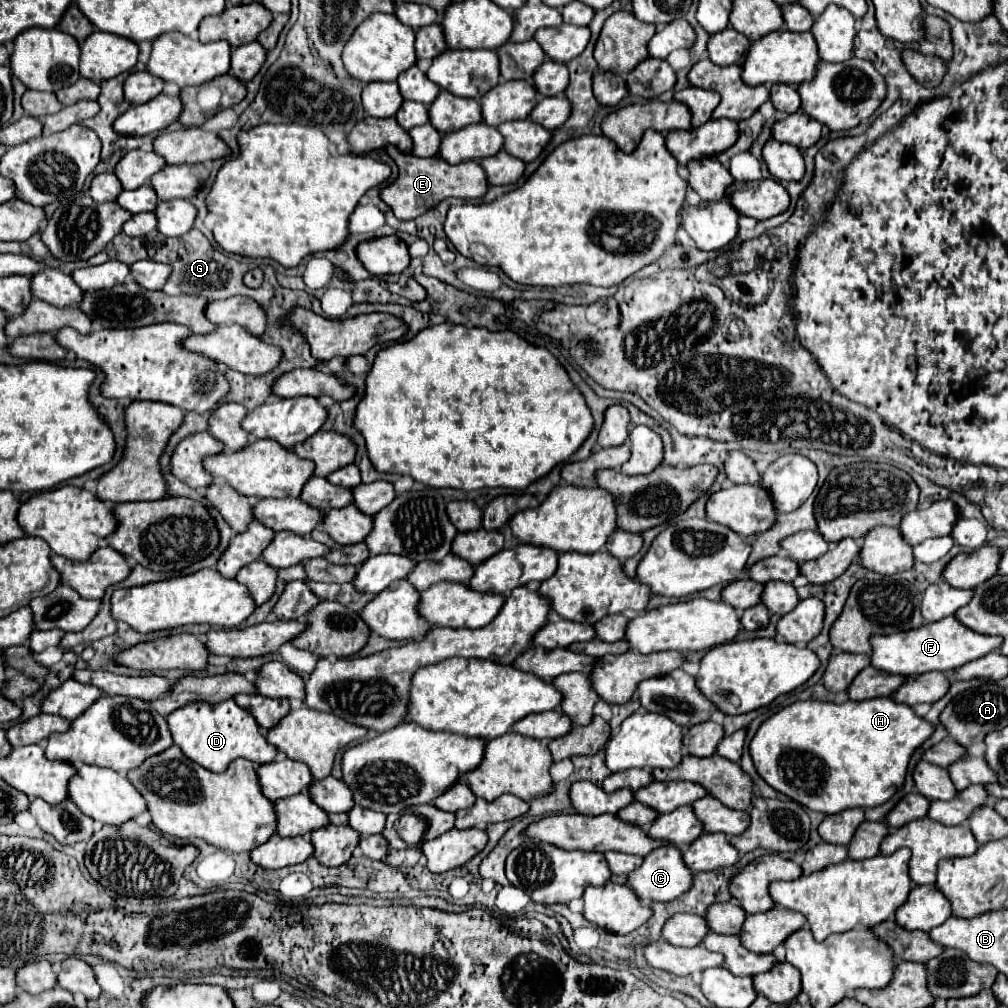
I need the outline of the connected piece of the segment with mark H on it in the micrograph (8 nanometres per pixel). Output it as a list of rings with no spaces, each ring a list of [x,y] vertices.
[[[889,697],[841,705],[797,701],[767,719],[749,749],[757,773],[773,789],[803,807],[835,815],[853,807],[887,803],[905,783],[911,755],[933,731],[935,725]]]

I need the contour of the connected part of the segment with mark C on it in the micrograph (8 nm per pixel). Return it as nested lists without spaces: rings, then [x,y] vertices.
[[[675,845],[659,847],[655,851],[651,851],[643,859],[643,865],[629,875],[629,887],[643,901],[669,901],[669,899],[677,899],[677,895],[683,895],[687,889],[691,889],[691,883],[693,883],[693,873],[683,863],[683,853]]]

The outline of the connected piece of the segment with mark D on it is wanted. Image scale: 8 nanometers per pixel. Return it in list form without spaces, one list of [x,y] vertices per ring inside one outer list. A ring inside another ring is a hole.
[[[233,699],[209,705],[209,703],[189,703],[167,717],[173,741],[181,751],[195,763],[215,773],[221,773],[235,759],[247,759],[259,765],[271,763],[277,757],[277,749],[267,743],[261,733],[261,727],[251,713],[241,709]]]

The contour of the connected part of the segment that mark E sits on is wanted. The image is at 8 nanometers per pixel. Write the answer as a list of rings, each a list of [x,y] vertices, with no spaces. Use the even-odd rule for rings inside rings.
[[[387,145],[387,155],[397,163],[399,175],[397,179],[383,187],[379,197],[393,209],[395,217],[399,219],[415,219],[423,213],[427,213],[431,207],[435,207],[445,197],[459,197],[459,199],[479,199],[485,195],[489,183],[479,167],[477,161],[463,161],[457,165],[449,165],[441,157],[415,157],[409,153],[401,153],[397,147]]]

